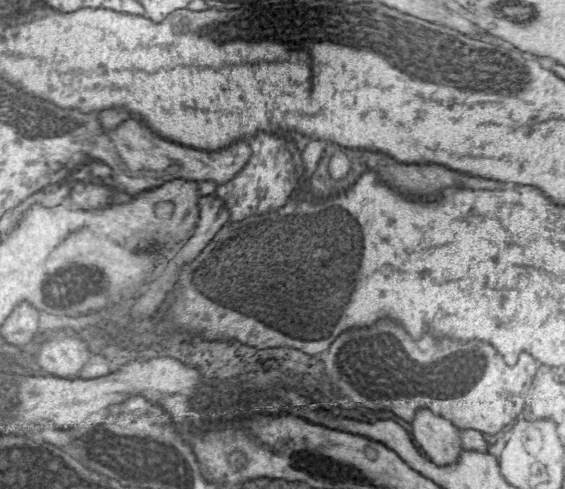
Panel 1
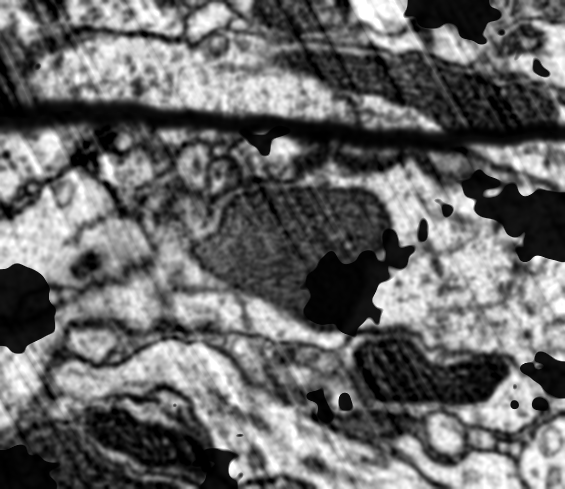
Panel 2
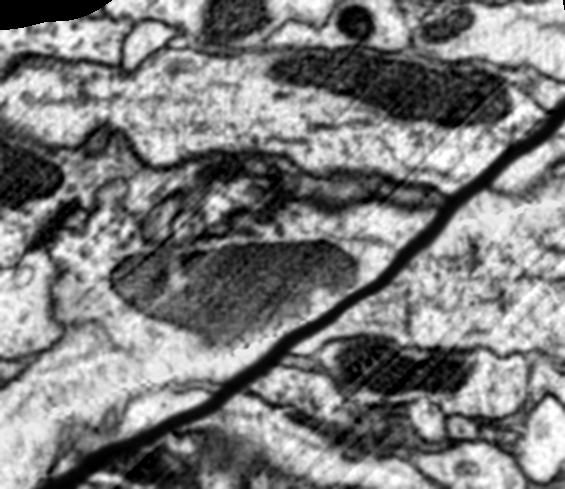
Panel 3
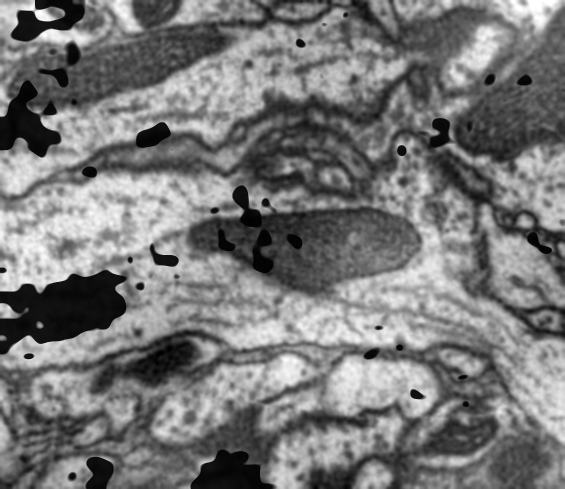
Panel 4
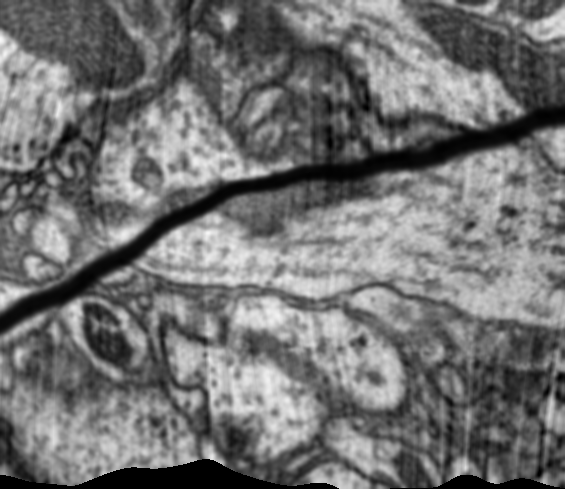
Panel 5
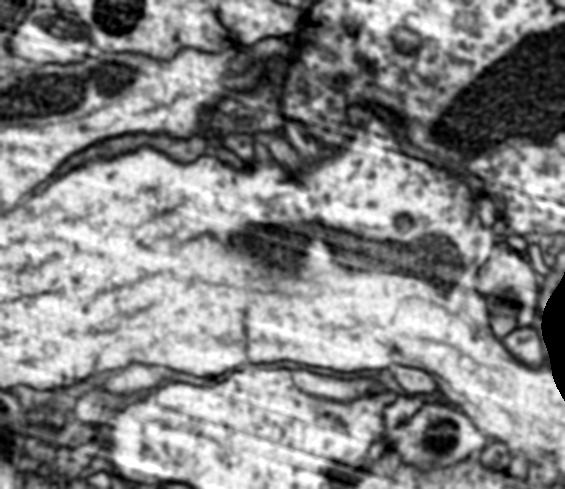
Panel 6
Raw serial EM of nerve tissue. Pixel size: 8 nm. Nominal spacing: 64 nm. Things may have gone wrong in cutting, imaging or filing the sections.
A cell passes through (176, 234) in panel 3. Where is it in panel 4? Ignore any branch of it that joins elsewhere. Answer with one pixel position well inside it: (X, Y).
(331, 176)

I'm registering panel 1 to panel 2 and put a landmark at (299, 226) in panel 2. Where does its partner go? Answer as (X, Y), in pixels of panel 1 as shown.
(283, 246)

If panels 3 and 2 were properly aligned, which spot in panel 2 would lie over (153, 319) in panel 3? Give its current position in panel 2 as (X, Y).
(183, 263)

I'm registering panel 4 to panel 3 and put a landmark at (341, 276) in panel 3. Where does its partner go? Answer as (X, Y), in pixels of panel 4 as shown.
(196, 247)

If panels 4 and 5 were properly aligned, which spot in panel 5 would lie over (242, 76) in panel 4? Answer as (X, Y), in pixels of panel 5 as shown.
(368, 38)

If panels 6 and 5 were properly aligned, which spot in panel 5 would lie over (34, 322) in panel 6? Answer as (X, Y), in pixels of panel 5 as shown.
(507, 260)

